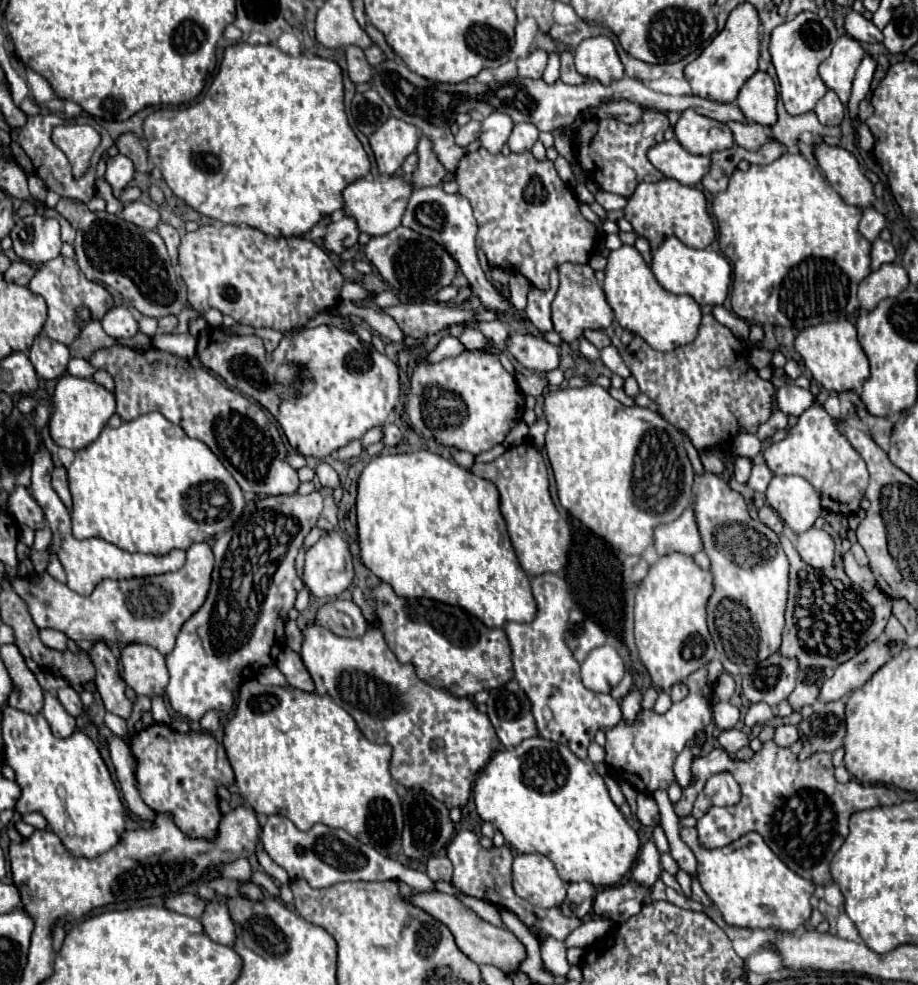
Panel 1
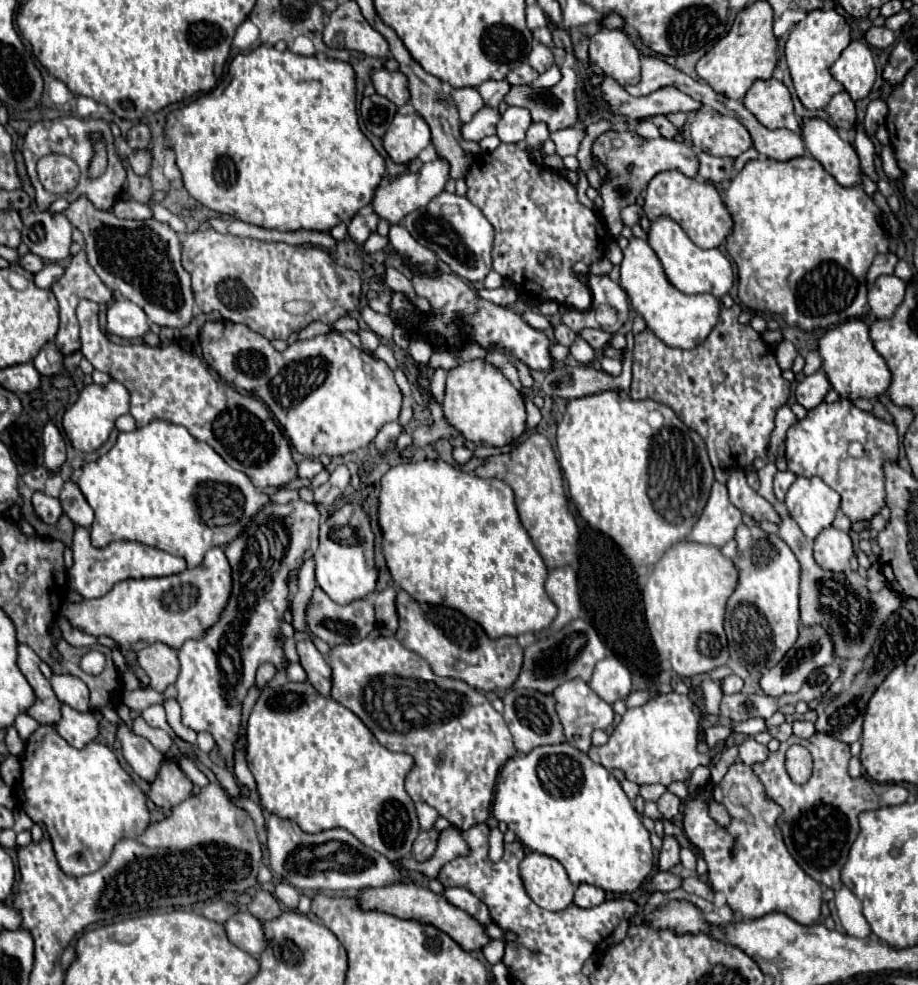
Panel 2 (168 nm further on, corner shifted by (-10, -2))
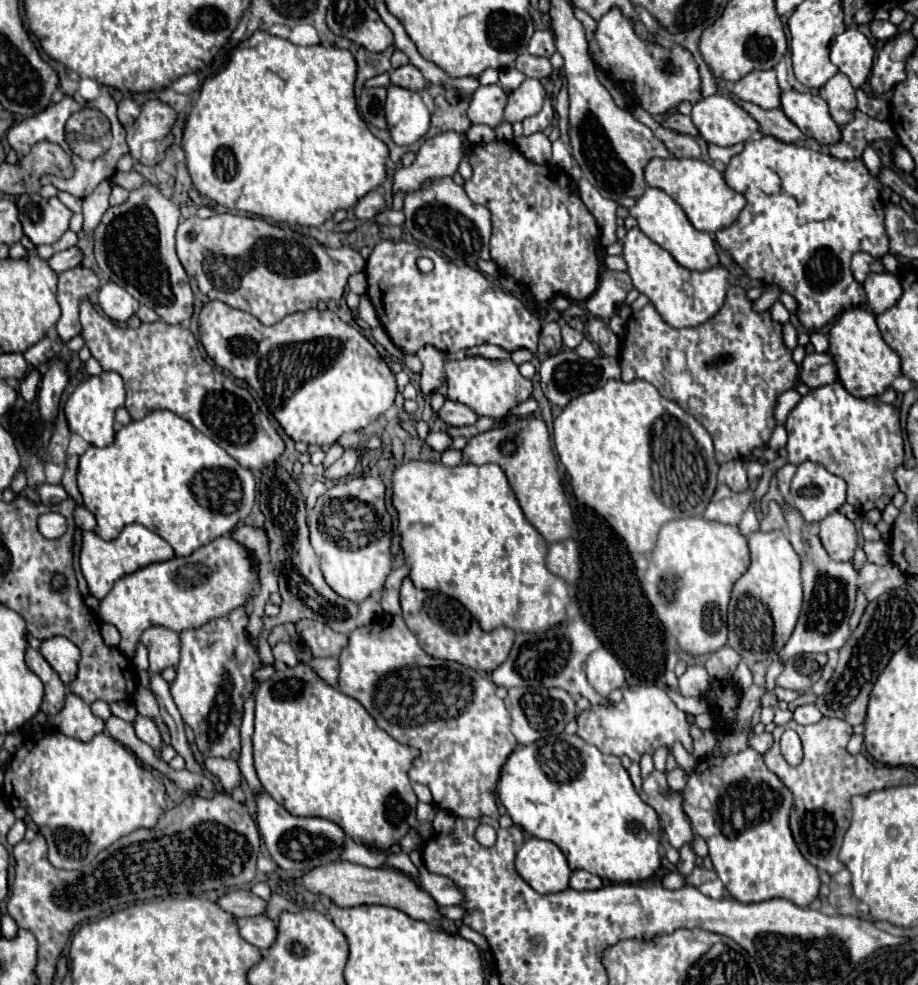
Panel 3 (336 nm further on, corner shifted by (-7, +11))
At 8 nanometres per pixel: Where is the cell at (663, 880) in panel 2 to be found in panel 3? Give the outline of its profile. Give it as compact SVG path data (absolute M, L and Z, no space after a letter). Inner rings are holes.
M685 844L685 846L681 848L681 858L679 858L679 862L677 862L677 870L679 870L683 876L689 876L691 870L695 868L695 858L697 858L697 856L695 856L691 844Z

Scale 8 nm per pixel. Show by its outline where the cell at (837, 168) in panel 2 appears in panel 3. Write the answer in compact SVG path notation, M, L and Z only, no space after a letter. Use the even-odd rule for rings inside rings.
M783 90L781 108L785 116L809 138L821 144L835 144L841 140L841 130L833 122L827 102L811 92Z

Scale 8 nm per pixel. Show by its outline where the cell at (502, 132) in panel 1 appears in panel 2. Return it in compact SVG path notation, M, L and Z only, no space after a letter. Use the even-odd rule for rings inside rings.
M508 107L496 125L498 139L502 143L518 143L526 137L526 129L530 127L530 123L532 123L532 119L530 119L528 109Z

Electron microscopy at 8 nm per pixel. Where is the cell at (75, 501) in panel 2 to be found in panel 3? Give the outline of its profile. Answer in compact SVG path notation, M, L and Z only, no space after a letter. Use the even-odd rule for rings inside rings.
M77 508L75 510L75 524L79 530L95 530L97 522L95 516L87 508Z

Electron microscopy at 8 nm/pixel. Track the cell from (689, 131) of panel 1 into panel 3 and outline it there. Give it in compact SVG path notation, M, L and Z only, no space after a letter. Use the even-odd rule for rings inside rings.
M721 94L701 98L693 104L691 120L699 128L703 140L717 146L747 142L751 134L759 130L759 124L749 112L745 112L735 100Z

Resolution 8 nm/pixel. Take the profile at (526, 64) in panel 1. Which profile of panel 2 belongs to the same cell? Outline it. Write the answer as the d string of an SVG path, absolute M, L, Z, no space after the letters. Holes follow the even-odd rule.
M536 43L536 45L532 47L530 55L528 55L528 65L530 65L534 71L544 73L544 71L548 71L548 69L554 65L554 55L552 55L552 51L550 51L548 47Z

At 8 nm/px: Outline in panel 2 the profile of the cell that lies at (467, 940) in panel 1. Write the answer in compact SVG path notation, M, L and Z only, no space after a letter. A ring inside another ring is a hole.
M396 883L396 885L386 885L386 887L378 887L378 889L364 889L360 895L360 905L362 909L378 909L390 915L396 915L400 919L416 919L420 923L430 923L434 927L438 927L440 931L448 933L462 949L476 953L482 951L482 947L486 947L492 939L486 933L484 925L478 925L478 921L474 921L474 917L466 917L466 913L462 913L462 909L454 909L454 905L450 905L450 901L446 901L446 897L430 891L428 887L420 887L416 883Z

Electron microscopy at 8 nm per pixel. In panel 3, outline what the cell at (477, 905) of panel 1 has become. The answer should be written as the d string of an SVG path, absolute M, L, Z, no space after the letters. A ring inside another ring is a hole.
M425 868L419 870L419 886L431 894L431 898L439 904L439 906L455 906L461 902L461 892L457 890L457 886L445 878L445 876L439 876L439 874L433 874L433 872L427 872Z

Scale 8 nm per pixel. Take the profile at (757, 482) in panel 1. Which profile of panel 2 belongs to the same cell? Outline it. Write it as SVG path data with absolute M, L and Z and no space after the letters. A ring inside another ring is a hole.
M778 471L774 475L774 495L778 501L784 501L784 495L788 491L788 487L794 483L796 475L792 475L790 471Z

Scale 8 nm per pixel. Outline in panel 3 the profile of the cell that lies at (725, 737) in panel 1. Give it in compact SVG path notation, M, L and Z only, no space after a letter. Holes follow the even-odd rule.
M763 732L763 734L757 734L757 736L751 736L749 738L749 746L753 746L757 752L765 754L773 744L773 736L769 732Z

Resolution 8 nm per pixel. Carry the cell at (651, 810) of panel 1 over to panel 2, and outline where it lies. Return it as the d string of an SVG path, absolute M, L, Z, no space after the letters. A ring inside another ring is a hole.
M668 791L656 801L656 805L658 805L658 811L664 815L664 819L674 819L674 815L678 815L680 811L680 799Z

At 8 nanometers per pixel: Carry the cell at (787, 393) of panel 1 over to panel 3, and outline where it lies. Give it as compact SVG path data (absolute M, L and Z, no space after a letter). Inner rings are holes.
M811 352L805 356L801 364L801 382L809 388L819 388L833 384L837 380L837 366L829 352Z

